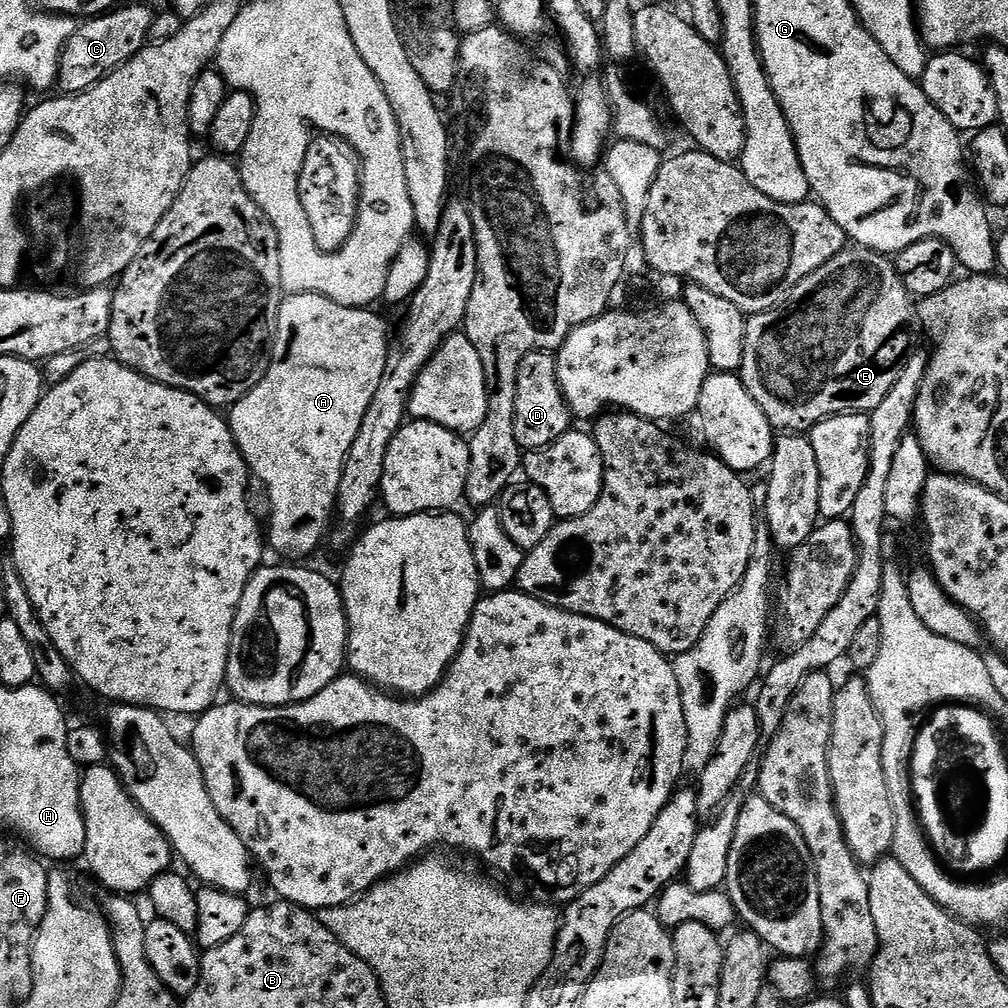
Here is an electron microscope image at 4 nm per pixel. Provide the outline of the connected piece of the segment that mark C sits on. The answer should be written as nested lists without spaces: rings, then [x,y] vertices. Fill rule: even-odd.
[[[128,4],[117,6],[103,16],[93,16],[85,19],[77,27],[76,32],[66,42],[60,55],[60,69],[58,70],[58,88],[61,93],[75,94],[85,92],[102,82],[114,70],[118,70],[130,58],[137,56],[149,43],[148,35],[152,32],[152,12],[144,4]]]

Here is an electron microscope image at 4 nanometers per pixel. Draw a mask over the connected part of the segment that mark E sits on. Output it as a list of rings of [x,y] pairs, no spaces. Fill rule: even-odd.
[[[859,246],[845,247],[844,251],[838,253],[834,258],[830,258],[830,262],[826,262],[826,266],[822,266],[818,270],[814,270],[814,274],[802,278],[802,282],[798,282],[798,286],[794,286],[794,290],[780,307],[749,315],[747,321],[744,357],[738,375],[740,381],[746,386],[746,390],[750,390],[750,398],[754,398],[754,402],[758,402],[758,406],[762,406],[762,414],[766,414],[773,429],[784,434],[807,433],[818,422],[831,416],[840,416],[843,412],[871,414],[882,402],[882,398],[886,398],[886,394],[890,394],[894,382],[898,382],[898,374],[902,374],[902,370],[906,370],[906,362],[910,362],[910,358],[917,352],[919,344],[916,343],[919,342],[920,336],[922,337],[917,301],[908,292],[895,263],[883,252],[875,252]]]

